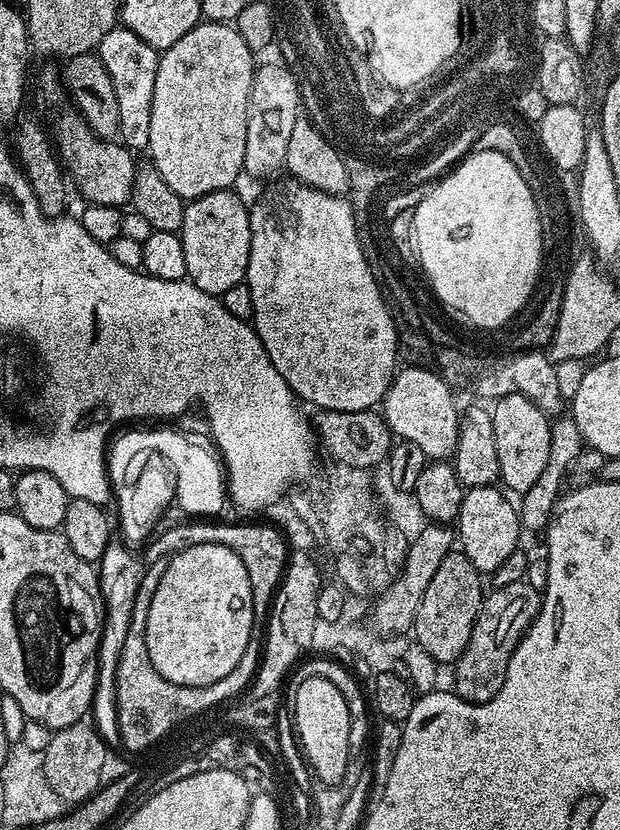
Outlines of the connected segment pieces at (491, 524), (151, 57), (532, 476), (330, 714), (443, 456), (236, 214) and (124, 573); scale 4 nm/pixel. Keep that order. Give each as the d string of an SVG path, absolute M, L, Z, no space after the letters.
M496 486L467 489L462 498L458 517L458 525L460 524L458 544L466 554L466 558L470 558L476 571L481 574L491 574L494 570L498 570L498 566L502 566L502 562L506 562L506 558L510 558L510 554L518 550L519 544L516 543L520 540L520 534L522 535L522 527L517 505L513 502L511 504L507 498L509 499Z
M117 26L102 38L98 55L106 74L110 74L110 83L114 86L114 95L118 98L119 143L129 150L147 149L150 142L150 110L154 110L154 78L158 78L160 53L150 47L134 30Z
M510 394L495 401L491 413L494 422L494 443L498 446L500 480L509 493L523 494L530 490L530 486L541 477L542 470L546 467L551 442L549 417L544 416L542 410L534 406L534 402L518 394Z
M306 678L295 685L296 688L296 728L299 747L311 775L320 779L324 786L339 784L346 774L348 764L348 747L350 746L350 710L342 690L326 678Z
M401 367L382 401L382 415L393 437L413 442L432 462L444 462L451 457L456 448L456 427L460 425L460 412L448 389L449 381L441 376L428 368Z
M225 190L223 192L211 192L205 196L200 196L196 200L189 200L184 205L184 213L182 214L182 226L178 233L180 241L182 242L182 251L184 257L186 257L186 277L190 280L194 286L198 286L199 290L204 290L206 294L221 297L226 290L229 290L232 286L238 286L245 283L248 275L248 263L250 262L250 218L248 217L249 205L243 204L238 197L235 196L235 191Z
M113 542L106 546L98 562L100 577L100 599L102 601L102 623L100 625L100 649L96 651L96 689L92 695L90 720L96 732L105 744L120 744L118 710L116 709L116 671L119 655L122 654L123 642L126 640L130 626L130 614L134 614L134 598L142 581L144 568L139 555L124 542Z

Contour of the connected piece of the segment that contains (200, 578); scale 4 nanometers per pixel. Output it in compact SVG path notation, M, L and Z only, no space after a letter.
M221 544L190 546L169 559L166 572L150 601L145 626L150 662L162 678L181 688L210 686L218 682L218 678L226 678L226 674L238 666L242 654L246 654L246 642L250 642L253 622L250 578L246 574L246 566L242 566L242 558Z

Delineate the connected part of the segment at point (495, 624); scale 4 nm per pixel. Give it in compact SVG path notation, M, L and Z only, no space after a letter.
M527 579L510 582L510 586L492 588L481 599L478 618L474 622L474 630L470 630L470 642L466 642L466 650L456 659L452 680L456 695L461 696L469 704L485 704L502 690L506 682L506 666L510 666L510 658L523 638L529 626L540 613L541 589L530 586Z

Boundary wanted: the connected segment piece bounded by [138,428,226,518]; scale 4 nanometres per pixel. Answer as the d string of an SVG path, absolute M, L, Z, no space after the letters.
M152 428L149 432L140 432L138 439L146 442L151 448L159 450L172 467L176 483L175 507L189 512L192 518L216 518L226 505L226 476L222 471L221 461L215 451L208 452L204 444L191 440L184 432L176 428Z

